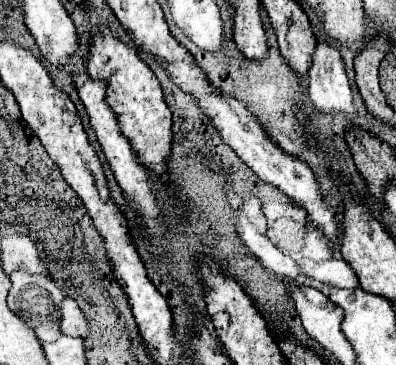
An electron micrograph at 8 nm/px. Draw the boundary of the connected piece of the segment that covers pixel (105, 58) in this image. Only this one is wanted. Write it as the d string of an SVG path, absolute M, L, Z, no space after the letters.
M104 27L102 31L92 31L92 35L90 35L90 49L88 49L88 57L86 57L86 69L88 69L90 77L104 79L108 83L108 87L106 87L106 101L118 113L120 129L124 129L124 135L128 137L128 141L130 141L134 153L136 153L138 161L146 167L148 175L150 175L150 171L158 173L158 175L164 175L166 173L164 161L166 161L166 155L168 155L168 149L170 149L170 143L172 143L172 129L170 129L172 127L172 113L170 113L168 105L164 103L158 79L154 77L150 67L138 57L136 47L130 45L130 43L124 43L116 35L116 31L112 27Z

